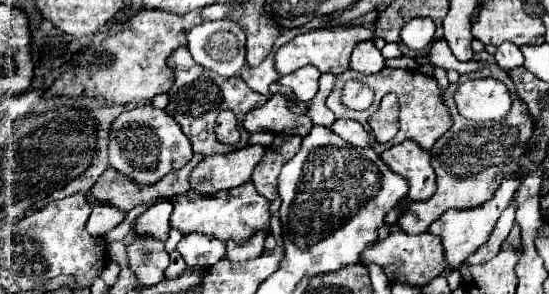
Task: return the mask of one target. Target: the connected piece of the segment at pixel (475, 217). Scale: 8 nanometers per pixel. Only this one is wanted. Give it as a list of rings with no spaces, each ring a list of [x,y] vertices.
[[[519,173],[519,177],[507,177],[507,181],[503,181],[503,185],[499,185],[499,189],[495,191],[495,197],[491,197],[491,201],[487,201],[487,205],[479,205],[479,209],[447,211],[447,213],[443,213],[443,217],[439,217],[429,227],[429,233],[439,235],[443,241],[449,269],[457,269],[467,259],[467,255],[475,253],[475,249],[479,249],[487,241],[487,237],[491,235],[491,229],[495,227],[495,221],[499,219],[501,211],[507,209],[515,191],[519,189],[519,185],[521,185],[521,173]]]

